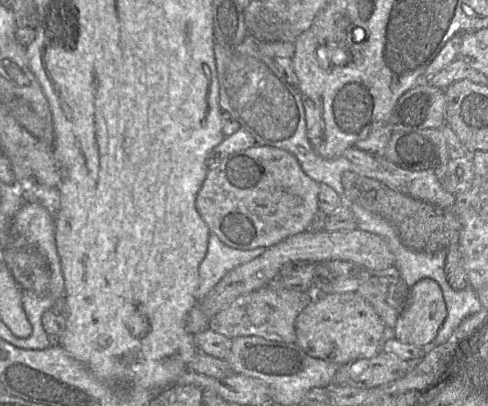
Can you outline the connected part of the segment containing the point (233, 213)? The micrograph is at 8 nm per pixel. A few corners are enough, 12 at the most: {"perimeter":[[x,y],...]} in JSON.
{"perimeter":[[255,145],[209,168],[196,208],[241,250],[308,230],[319,184]]}

